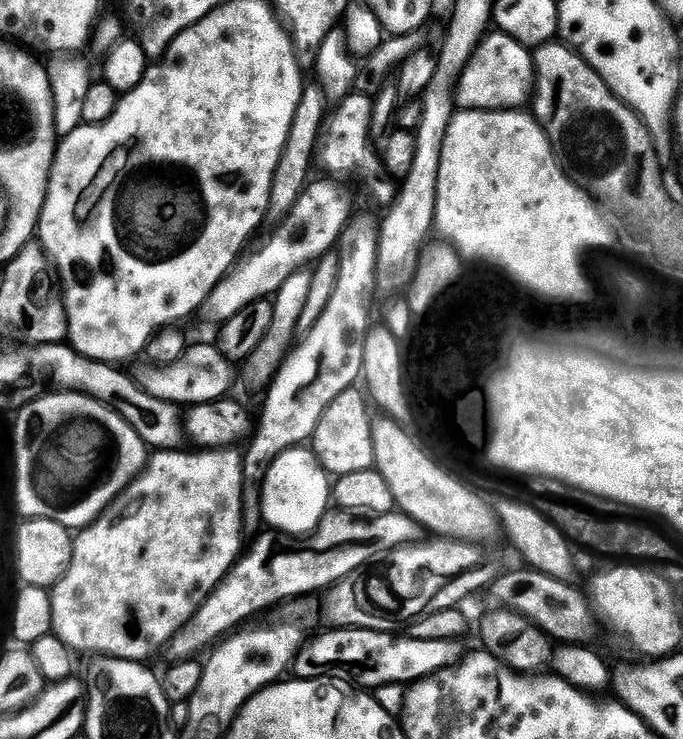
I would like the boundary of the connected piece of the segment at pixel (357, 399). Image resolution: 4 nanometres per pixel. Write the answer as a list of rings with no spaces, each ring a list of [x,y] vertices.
[[[360,386],[342,390],[342,394],[338,394],[338,398],[326,406],[316,427],[314,451],[325,470],[333,477],[355,474],[357,470],[366,470],[375,465],[376,430],[372,410],[369,393]]]

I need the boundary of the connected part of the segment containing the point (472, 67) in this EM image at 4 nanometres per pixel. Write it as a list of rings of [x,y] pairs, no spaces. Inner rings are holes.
[[[492,30],[484,36],[462,70],[456,84],[455,103],[464,110],[512,110],[534,92],[534,56],[507,33]]]

